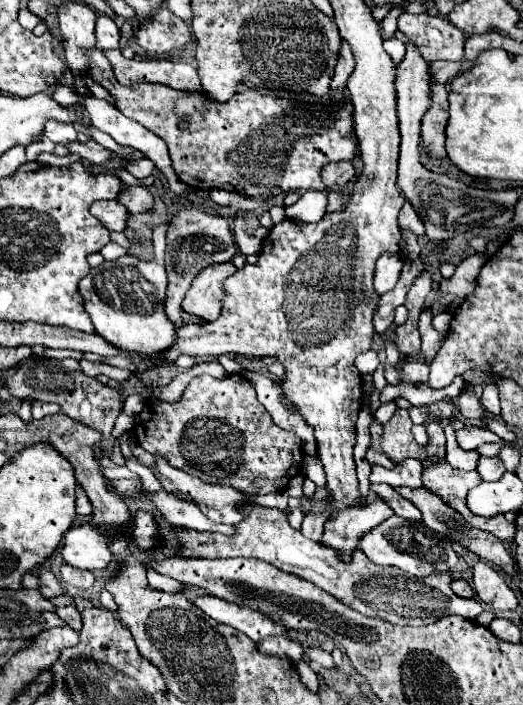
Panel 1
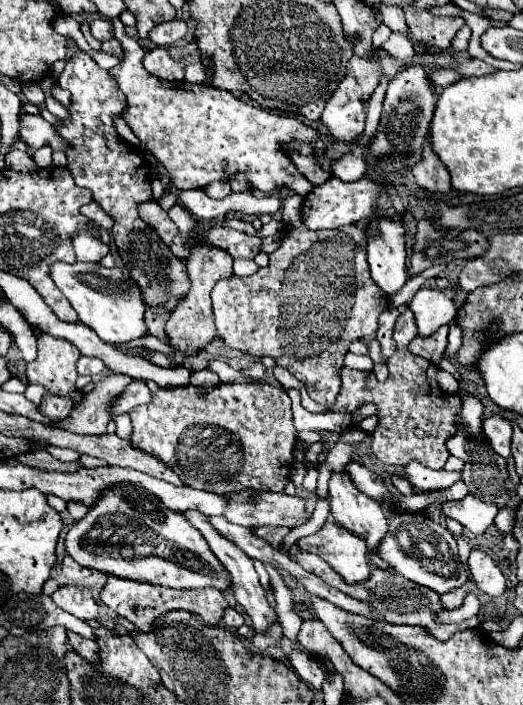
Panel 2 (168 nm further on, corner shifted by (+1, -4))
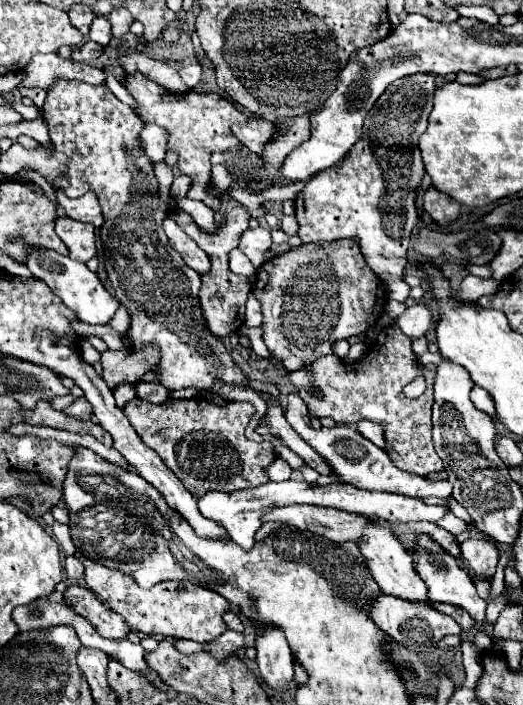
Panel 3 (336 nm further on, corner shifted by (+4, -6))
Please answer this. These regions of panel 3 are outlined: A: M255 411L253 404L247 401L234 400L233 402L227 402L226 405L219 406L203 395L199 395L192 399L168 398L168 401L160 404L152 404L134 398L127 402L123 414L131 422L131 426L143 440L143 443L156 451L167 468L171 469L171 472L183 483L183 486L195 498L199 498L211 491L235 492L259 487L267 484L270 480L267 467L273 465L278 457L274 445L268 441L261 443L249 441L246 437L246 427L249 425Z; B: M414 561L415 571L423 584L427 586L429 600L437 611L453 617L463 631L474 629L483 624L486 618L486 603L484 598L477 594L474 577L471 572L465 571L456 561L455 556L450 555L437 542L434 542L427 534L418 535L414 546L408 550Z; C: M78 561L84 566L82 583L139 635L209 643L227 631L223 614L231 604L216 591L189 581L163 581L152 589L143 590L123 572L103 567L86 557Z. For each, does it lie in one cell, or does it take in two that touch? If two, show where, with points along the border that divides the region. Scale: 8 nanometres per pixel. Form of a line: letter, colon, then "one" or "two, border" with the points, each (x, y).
A: one
B: two, border (432, 602), (440, 601), (457, 604), (477, 624)
C: one

